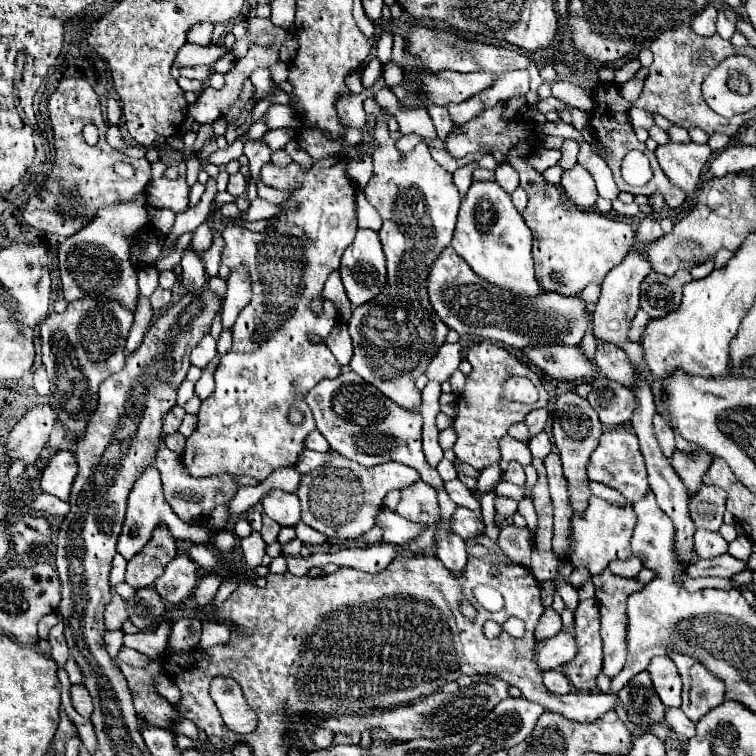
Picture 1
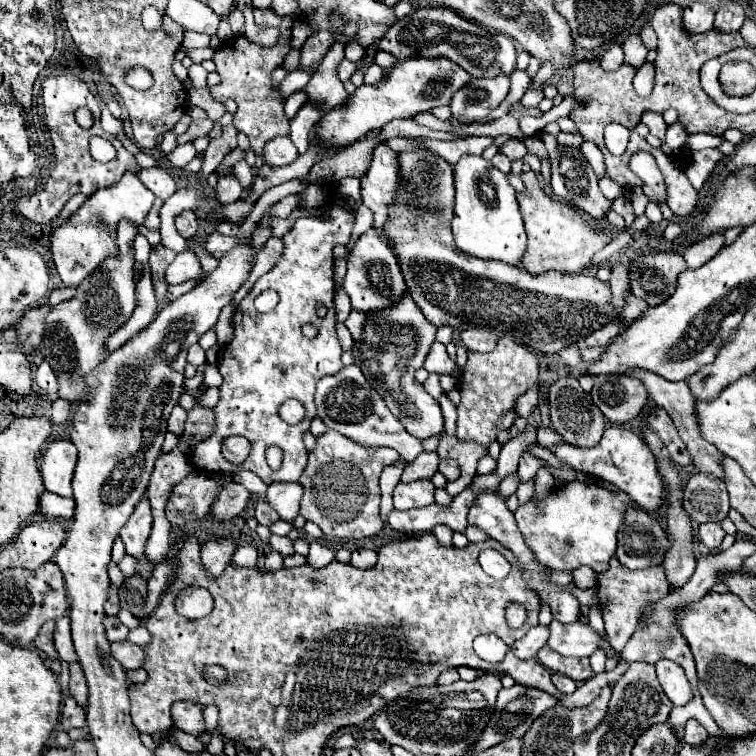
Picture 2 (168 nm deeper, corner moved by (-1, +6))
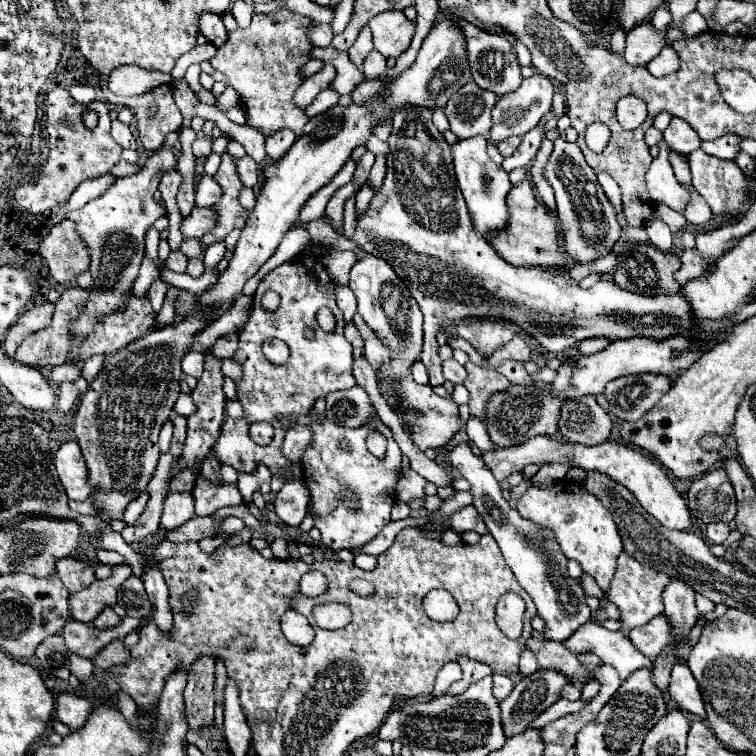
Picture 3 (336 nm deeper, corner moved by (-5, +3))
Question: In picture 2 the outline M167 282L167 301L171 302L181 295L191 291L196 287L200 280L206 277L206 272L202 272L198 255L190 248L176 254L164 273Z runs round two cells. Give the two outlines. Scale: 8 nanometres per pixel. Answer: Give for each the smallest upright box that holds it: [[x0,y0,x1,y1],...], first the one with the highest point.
[[164,248,202,285],[167,272,206,302]]

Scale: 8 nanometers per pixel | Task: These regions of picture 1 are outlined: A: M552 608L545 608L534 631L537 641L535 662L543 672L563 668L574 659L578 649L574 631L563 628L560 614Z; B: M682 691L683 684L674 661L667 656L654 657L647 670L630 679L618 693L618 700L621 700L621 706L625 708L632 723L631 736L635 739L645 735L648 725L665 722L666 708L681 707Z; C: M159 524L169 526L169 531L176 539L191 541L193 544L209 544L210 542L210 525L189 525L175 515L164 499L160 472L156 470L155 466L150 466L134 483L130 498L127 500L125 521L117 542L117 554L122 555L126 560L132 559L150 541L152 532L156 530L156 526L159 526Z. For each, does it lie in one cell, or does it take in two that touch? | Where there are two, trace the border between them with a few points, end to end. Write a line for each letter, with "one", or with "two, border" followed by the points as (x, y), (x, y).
A: two, border (563, 628), (553, 636), (537, 642)
B: two, border (647, 669), (650, 682), (657, 697), (667, 707)
C: one

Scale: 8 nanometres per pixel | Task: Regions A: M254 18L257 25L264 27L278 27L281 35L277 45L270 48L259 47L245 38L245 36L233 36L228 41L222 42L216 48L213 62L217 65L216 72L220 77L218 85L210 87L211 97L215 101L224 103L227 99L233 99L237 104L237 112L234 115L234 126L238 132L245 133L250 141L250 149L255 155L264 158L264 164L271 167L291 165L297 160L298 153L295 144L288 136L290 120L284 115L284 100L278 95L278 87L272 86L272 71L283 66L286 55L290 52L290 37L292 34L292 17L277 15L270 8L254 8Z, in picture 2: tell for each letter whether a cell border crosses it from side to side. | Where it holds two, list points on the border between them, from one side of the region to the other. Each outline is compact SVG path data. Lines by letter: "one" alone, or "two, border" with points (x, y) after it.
A: two, border (287, 136), (277, 135), (272, 138), (263, 147), (262, 156)

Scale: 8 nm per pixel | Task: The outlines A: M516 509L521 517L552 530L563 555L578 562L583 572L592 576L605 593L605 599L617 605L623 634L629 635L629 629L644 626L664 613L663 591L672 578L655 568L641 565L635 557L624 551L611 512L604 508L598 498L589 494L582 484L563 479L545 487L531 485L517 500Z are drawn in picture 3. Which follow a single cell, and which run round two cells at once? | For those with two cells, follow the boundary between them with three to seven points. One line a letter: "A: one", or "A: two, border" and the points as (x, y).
A: two, border (623, 550), (617, 557), (617, 565), (606, 595)

